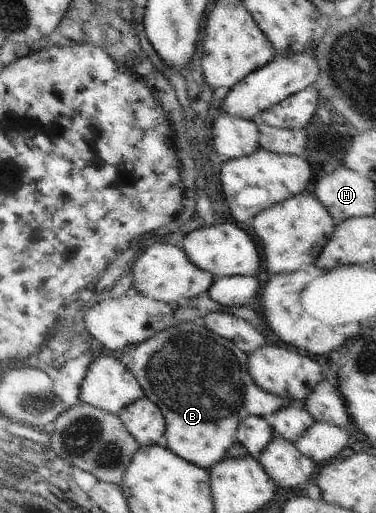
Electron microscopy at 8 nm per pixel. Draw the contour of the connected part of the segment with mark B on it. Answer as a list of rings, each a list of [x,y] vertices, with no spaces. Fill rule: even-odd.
[[[202,321],[177,323],[166,328],[158,332],[154,338],[135,346],[121,361],[140,384],[145,397],[149,398],[164,414],[166,430],[163,445],[176,456],[180,456],[182,460],[191,462],[204,470],[214,468],[226,457],[228,449],[235,441],[238,425],[244,418],[250,415],[269,418],[284,406],[298,405],[258,388],[248,372],[247,354],[244,354],[230,340],[214,334],[204,326]]]

